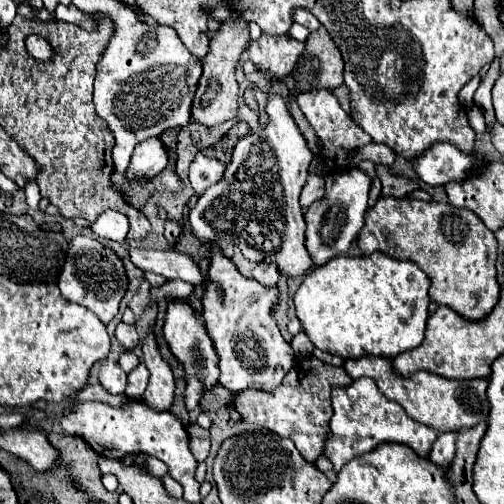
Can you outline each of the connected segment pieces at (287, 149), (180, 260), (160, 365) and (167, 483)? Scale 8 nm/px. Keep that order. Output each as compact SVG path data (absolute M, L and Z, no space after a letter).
M279 93L269 95L265 111L269 123L259 135L245 135L235 145L223 181L199 197L195 209L189 213L189 223L195 237L233 241L247 259L277 263L279 271L293 277L303 275L311 267L311 257L305 249L305 221L299 193L315 153L309 149Z
M129 249L129 257L135 267L143 271L159 273L167 279L181 279L189 281L191 285L201 285L205 279L199 273L199 267L191 261L189 255L177 253L173 249L165 251L151 251L151 249Z
M153 331L147 333L141 345L143 345L143 355L145 355L145 365L151 373L151 381L143 395L143 401L147 401L147 405L151 405L155 411L169 411L173 403L173 391L175 391L171 367L159 351Z
M169 474L163 476L160 478L161 481L163 481L163 485L172 497L175 497L176 499L180 499L183 496L183 488L182 486L175 481Z

